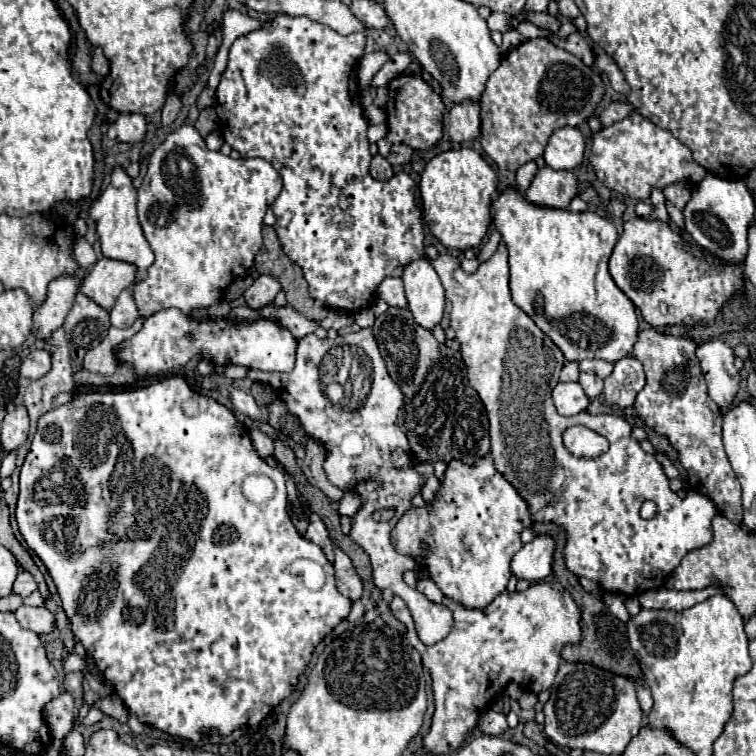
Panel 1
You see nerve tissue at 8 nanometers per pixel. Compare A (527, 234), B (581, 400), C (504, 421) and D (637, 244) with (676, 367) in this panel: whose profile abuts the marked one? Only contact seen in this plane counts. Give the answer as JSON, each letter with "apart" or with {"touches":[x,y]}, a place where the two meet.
{"A":{"touches":[634,343]},"B":"apart","C":{"touches":[707,497]},"D":{"touches":[657,329]}}

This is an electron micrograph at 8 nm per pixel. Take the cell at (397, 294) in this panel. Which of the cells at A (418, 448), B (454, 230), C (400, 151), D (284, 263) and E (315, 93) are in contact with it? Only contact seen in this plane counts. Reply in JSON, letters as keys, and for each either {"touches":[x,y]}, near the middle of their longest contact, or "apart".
{"A":{"touches":[397,306]},"B":"apart","C":"apart","D":"apart","E":{"touches":[383,279]}}

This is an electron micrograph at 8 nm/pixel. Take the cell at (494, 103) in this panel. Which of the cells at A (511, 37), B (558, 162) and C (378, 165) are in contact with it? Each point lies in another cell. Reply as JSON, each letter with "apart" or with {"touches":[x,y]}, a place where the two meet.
{"A":{"touches":[513,47]},"B":{"touches":[553,132]},"C":"apart"}

